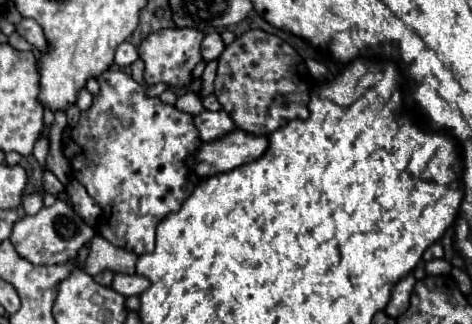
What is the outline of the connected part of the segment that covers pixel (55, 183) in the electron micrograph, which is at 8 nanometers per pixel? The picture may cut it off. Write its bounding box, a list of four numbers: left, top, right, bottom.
[43,170,59,196]

